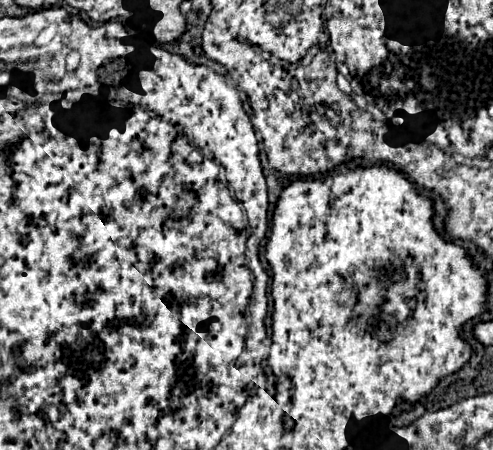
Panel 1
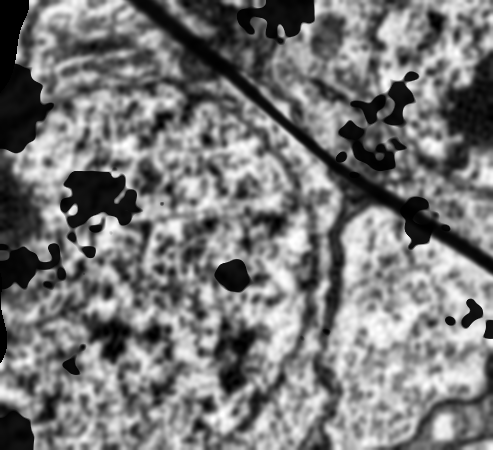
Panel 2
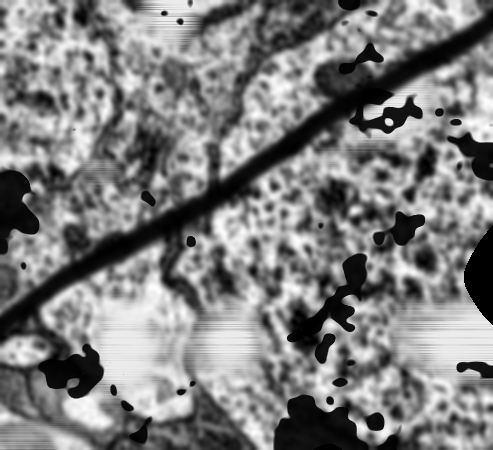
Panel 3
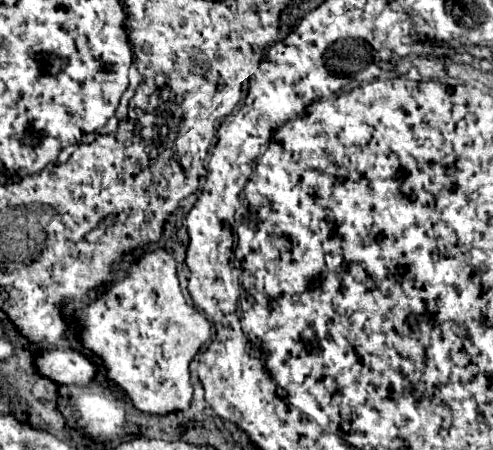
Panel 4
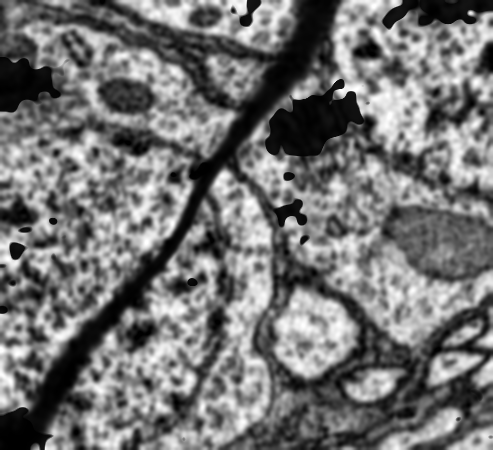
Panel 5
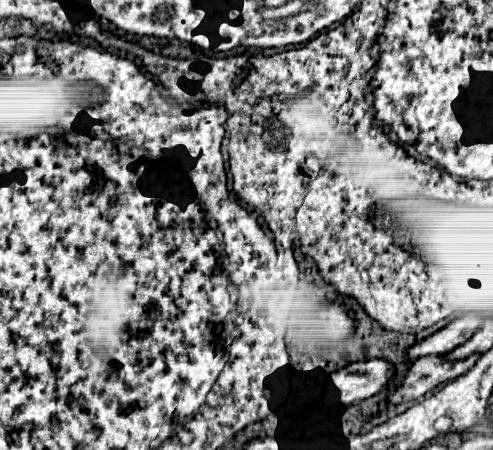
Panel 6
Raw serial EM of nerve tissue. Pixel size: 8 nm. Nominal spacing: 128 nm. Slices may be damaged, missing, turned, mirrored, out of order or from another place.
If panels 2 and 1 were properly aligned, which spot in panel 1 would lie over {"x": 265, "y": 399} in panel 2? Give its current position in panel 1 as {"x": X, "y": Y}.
{"x": 241, "y": 414}

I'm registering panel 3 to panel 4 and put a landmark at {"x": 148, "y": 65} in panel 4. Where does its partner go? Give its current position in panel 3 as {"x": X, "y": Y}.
{"x": 128, "y": 99}

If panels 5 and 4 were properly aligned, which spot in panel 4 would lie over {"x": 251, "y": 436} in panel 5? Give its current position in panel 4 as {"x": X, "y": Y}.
{"x": 223, "y": 421}

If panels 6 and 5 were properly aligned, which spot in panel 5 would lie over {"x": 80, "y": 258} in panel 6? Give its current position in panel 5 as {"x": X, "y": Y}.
{"x": 106, "y": 257}

